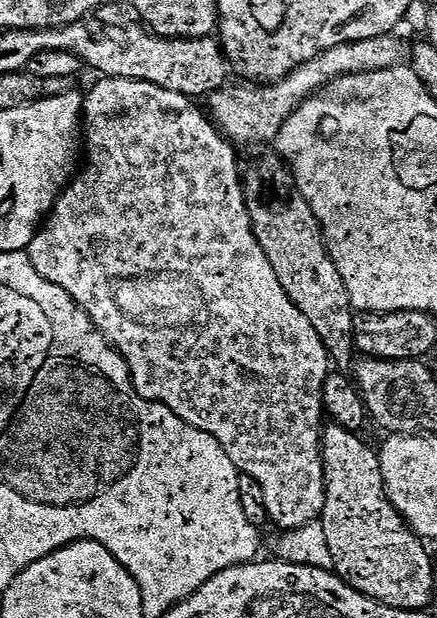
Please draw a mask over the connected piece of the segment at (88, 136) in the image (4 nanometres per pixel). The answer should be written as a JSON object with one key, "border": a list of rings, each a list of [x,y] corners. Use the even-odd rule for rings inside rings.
{"border":[[[102,76],[97,80],[99,82],[91,88],[90,95],[87,93],[84,98],[84,165],[75,173],[70,185],[58,197],[58,203],[54,205],[54,209],[50,211],[48,217],[45,219],[44,227],[39,229],[37,236],[31,240],[28,253],[32,264],[50,282],[54,282],[60,288],[64,288],[69,292],[71,297],[82,307],[83,311],[89,315],[93,324],[109,339],[111,345],[115,349],[123,350],[126,363],[130,369],[130,375],[134,381],[134,386],[144,397],[155,402],[165,402],[167,406],[171,406],[179,414],[189,416],[191,419],[201,423],[205,430],[213,434],[214,438],[225,448],[228,456],[240,467],[241,473],[252,476],[260,484],[260,488],[264,488],[264,508],[266,509],[267,519],[271,523],[274,521],[276,525],[282,526],[281,528],[289,528],[291,526],[302,526],[305,522],[313,522],[321,515],[324,508],[324,500],[326,499],[326,473],[322,467],[322,436],[324,433],[324,421],[322,422],[322,416],[324,418],[322,385],[324,384],[326,375],[331,373],[332,359],[329,352],[326,351],[324,340],[320,340],[320,332],[316,332],[312,320],[308,320],[308,316],[290,299],[290,294],[284,288],[284,284],[280,284],[280,280],[276,276],[276,268],[272,268],[265,248],[259,242],[257,235],[254,234],[254,225],[250,222],[250,212],[246,207],[246,197],[242,191],[242,174],[240,173],[240,166],[238,170],[238,158],[234,155],[232,148],[234,146],[223,137],[218,126],[207,117],[203,107],[201,110],[194,103],[197,101],[191,95],[181,94],[179,90],[170,90],[167,86],[161,86],[155,82],[146,81],[143,78]]]}

